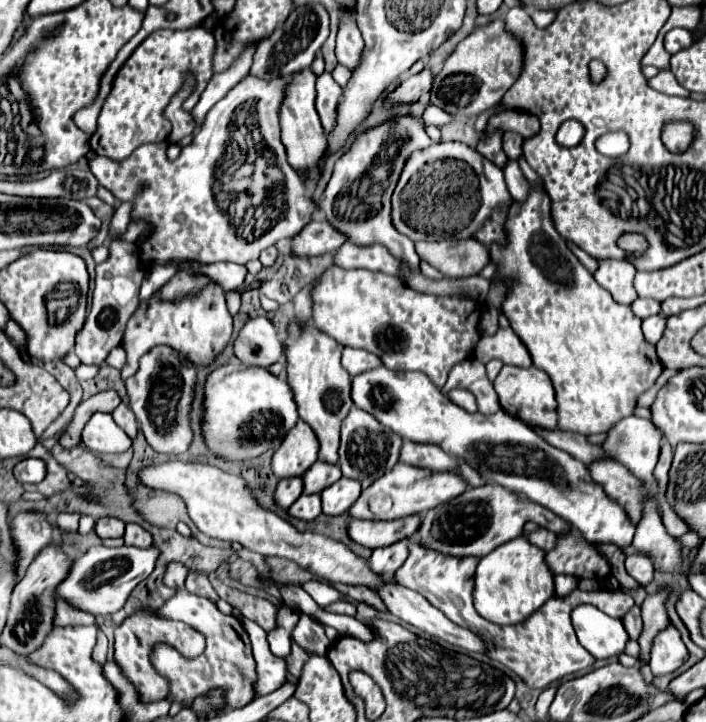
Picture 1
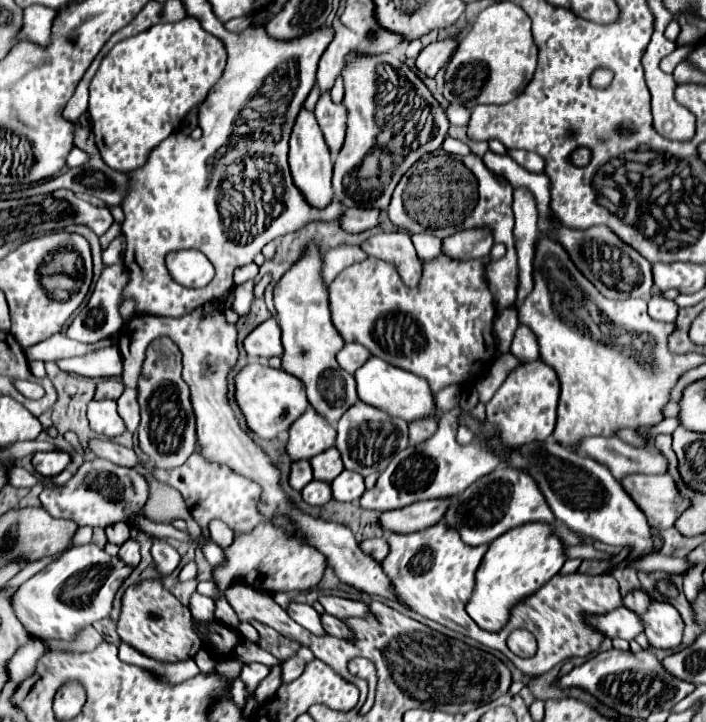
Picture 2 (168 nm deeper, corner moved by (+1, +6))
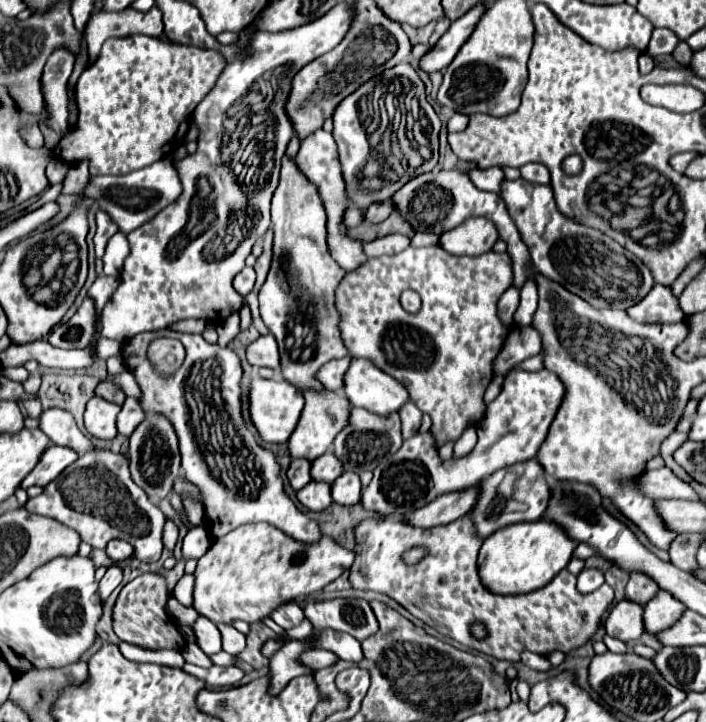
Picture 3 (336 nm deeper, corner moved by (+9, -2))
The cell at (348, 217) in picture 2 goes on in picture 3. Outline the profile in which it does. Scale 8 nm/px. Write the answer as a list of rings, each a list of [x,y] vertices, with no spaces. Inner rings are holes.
[[[374,203],[374,205],[370,205],[370,209],[366,211],[366,219],[374,221],[374,223],[380,223],[380,221],[384,221],[392,211],[394,211],[394,203]]]

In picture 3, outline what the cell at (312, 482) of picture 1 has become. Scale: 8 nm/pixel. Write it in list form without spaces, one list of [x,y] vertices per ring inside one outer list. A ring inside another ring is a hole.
[[[324,453],[322,457],[312,461],[312,479],[314,481],[332,483],[342,473],[344,473],[344,465],[342,465],[342,461],[338,461],[338,457],[334,453]]]

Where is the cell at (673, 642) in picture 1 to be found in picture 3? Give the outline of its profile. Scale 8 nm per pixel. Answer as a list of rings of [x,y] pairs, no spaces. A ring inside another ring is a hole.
[[[660,591],[652,601],[646,603],[646,609],[644,609],[646,631],[654,635],[658,631],[672,627],[682,617],[684,611],[686,611],[686,607],[676,597]]]

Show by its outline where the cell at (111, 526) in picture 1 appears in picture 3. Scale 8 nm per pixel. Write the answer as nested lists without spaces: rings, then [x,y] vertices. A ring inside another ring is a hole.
[[[114,539],[114,541],[108,543],[106,553],[108,553],[108,557],[110,557],[114,563],[120,563],[120,561],[130,559],[130,557],[134,555],[134,549],[130,547],[130,543],[120,541],[120,539]]]

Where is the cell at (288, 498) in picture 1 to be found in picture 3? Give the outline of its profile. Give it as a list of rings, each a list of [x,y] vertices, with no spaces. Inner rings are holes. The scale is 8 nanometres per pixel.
[[[292,459],[290,463],[290,469],[288,469],[288,479],[290,479],[290,485],[298,491],[302,489],[312,477],[310,477],[310,461],[308,459]]]

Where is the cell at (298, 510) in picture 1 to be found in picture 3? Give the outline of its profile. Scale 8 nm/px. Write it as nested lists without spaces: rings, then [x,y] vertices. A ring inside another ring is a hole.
[[[310,481],[306,487],[302,487],[298,493],[298,501],[308,507],[310,511],[322,511],[328,509],[328,505],[332,503],[332,495],[330,495],[330,485],[324,481]]]

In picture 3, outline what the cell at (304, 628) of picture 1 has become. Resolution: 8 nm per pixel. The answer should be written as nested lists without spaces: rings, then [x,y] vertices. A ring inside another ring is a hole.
[[[296,601],[280,605],[272,615],[270,615],[282,629],[292,629],[304,621],[304,611]]]

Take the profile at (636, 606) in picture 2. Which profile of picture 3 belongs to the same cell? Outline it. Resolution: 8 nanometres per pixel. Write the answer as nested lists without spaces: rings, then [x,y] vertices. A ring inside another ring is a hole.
[[[638,571],[630,573],[630,581],[626,587],[626,599],[646,605],[646,601],[650,601],[658,591],[660,591],[658,583],[646,573],[638,573]]]

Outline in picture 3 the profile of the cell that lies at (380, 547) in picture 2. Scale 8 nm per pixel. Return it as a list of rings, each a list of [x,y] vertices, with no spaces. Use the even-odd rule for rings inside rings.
[[[248,523],[214,539],[212,547],[198,559],[194,609],[214,623],[232,623],[234,619],[256,623],[278,605],[324,589],[350,569],[352,561],[354,553],[330,537],[302,545],[270,523]]]

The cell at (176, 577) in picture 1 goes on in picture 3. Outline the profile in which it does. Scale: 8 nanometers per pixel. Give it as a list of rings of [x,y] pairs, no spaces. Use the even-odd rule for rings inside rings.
[[[94,449],[94,453],[86,453],[78,457],[66,471],[62,471],[50,485],[44,487],[44,491],[38,497],[28,499],[26,509],[30,513],[38,513],[44,517],[52,517],[60,521],[66,527],[72,527],[80,533],[82,541],[88,543],[94,549],[106,549],[106,543],[110,539],[122,539],[128,541],[134,547],[134,555],[140,561],[152,563],[160,559],[160,553],[164,549],[162,545],[162,527],[164,527],[164,513],[148,499],[148,495],[132,481],[128,471],[128,459],[124,455],[116,455],[108,449]]]

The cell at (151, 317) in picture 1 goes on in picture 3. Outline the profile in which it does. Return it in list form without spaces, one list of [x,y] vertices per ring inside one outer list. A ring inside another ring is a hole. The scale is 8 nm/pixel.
[[[162,329],[140,333],[126,341],[122,359],[142,389],[142,409],[170,417],[170,423],[178,433],[184,477],[202,493],[204,523],[214,539],[240,525],[258,521],[272,523],[302,543],[314,543],[322,537],[318,523],[308,519],[284,493],[284,481],[274,453],[256,443],[256,437],[242,419],[242,365],[230,347],[222,349],[206,343],[200,335]],[[158,337],[178,339],[186,349],[182,367],[172,375],[158,373],[156,365],[146,357],[150,341]]]

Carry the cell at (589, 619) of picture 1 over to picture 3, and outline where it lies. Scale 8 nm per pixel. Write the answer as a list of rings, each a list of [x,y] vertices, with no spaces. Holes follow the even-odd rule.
[[[622,599],[620,603],[614,605],[606,619],[606,633],[624,643],[636,641],[644,633],[642,613],[644,613],[642,605],[636,605],[636,601],[630,599]]]

